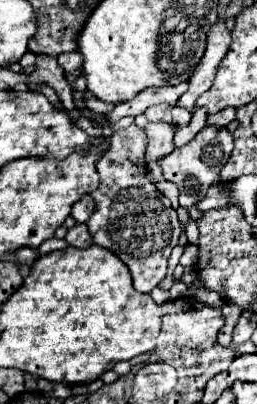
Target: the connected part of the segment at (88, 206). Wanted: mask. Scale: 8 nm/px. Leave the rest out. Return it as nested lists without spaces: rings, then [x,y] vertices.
[[[87,194],[87,196],[81,196],[73,206],[71,206],[71,216],[77,220],[77,222],[85,222],[89,218],[89,214],[93,212],[95,204],[93,204],[93,198]]]

